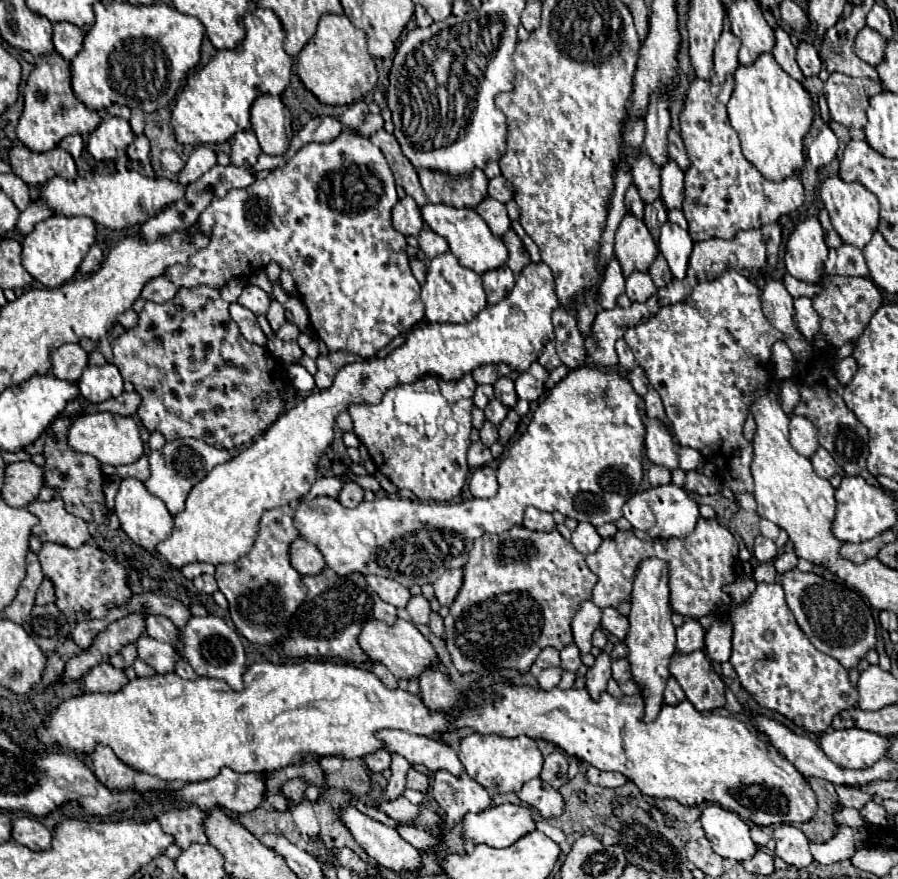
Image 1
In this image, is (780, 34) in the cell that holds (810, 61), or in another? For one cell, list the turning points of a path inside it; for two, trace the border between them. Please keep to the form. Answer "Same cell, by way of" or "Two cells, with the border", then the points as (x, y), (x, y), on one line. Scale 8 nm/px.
Two cells, with the border (797, 47), (796, 62), (798, 63), (798, 66), (800, 67), (800, 70), (802, 71), (802, 74), (804, 75), (805, 79)

